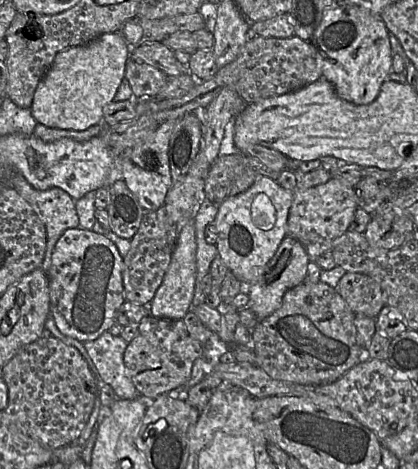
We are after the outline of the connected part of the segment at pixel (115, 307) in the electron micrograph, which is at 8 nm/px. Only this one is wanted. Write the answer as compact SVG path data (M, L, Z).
M81 227L64 231L58 239L48 272L51 314L60 332L80 342L97 339L117 321L117 312L126 301L123 285L123 257L106 236Z

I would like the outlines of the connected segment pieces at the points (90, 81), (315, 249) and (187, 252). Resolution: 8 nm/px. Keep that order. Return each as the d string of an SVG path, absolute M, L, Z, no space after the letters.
M106 33L91 42L59 52L34 93L30 107L37 123L70 130L86 130L103 121L104 107L114 101L125 77L130 49L119 33Z
M330 178L326 183L294 191L287 235L292 236L304 246L310 261L316 262L320 255L331 251L333 245L348 231L358 208L354 187L344 180Z
M189 221L178 232L169 267L162 284L148 304L150 315L156 318L183 320L191 310L196 284L196 236L194 221Z

